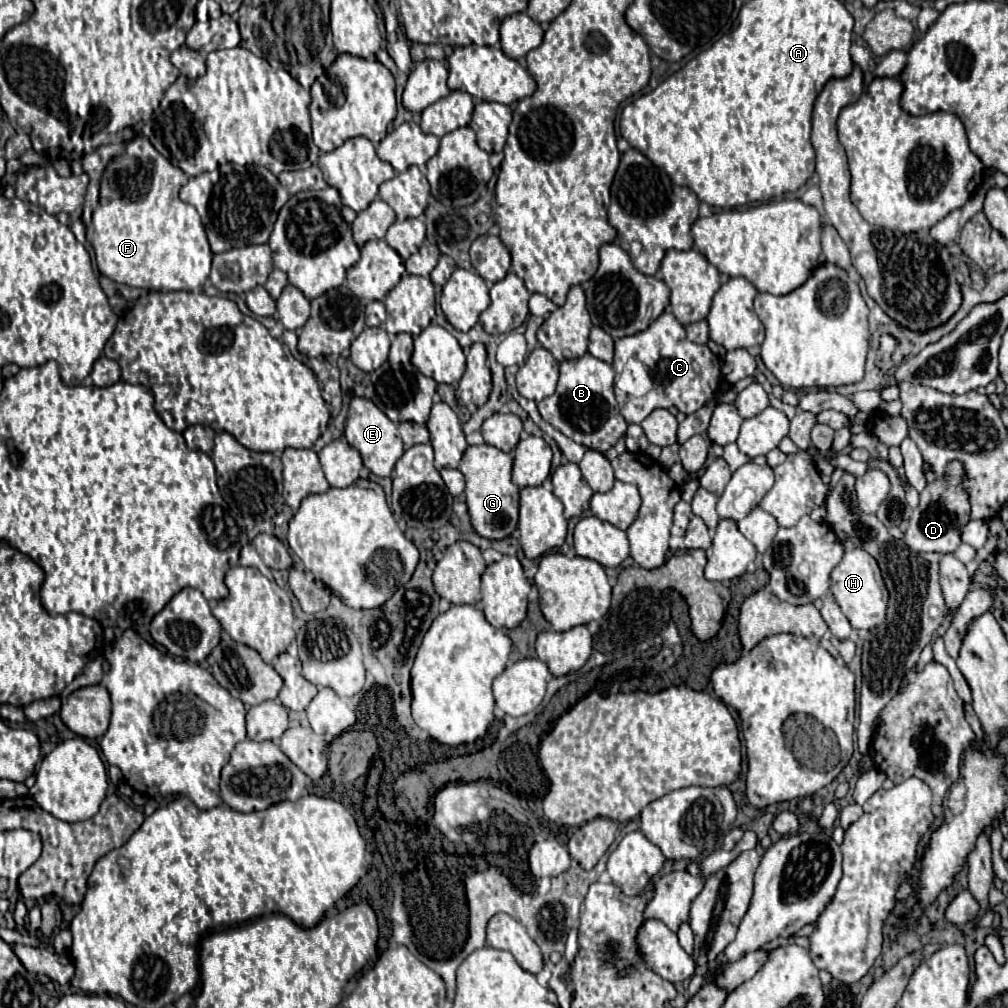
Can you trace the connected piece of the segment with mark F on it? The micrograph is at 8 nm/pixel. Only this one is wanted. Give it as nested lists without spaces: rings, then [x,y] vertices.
[[[142,134],[130,140],[124,152],[106,164],[100,176],[98,208],[92,214],[86,233],[87,240],[96,252],[96,264],[100,274],[120,284],[136,288],[152,288],[160,292],[202,290],[202,284],[210,274],[212,250],[196,208],[178,198],[178,190],[186,182],[188,176],[180,168],[172,166],[170,160],[166,160]]]

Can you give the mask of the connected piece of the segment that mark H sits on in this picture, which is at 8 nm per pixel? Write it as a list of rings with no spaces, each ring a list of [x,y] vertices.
[[[854,548],[842,556],[840,564],[830,574],[830,592],[832,592],[834,600],[838,602],[842,614],[850,620],[852,628],[870,630],[884,622],[888,592],[886,592],[886,586],[884,586],[876,560],[862,548]]]

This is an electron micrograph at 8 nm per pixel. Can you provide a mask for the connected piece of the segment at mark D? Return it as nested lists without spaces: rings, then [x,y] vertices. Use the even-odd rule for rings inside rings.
[[[960,462],[948,466],[948,474],[940,480],[928,482],[920,492],[918,514],[912,514],[904,542],[912,552],[954,552],[960,546],[960,528],[970,520],[970,502],[962,488],[964,468]]]

